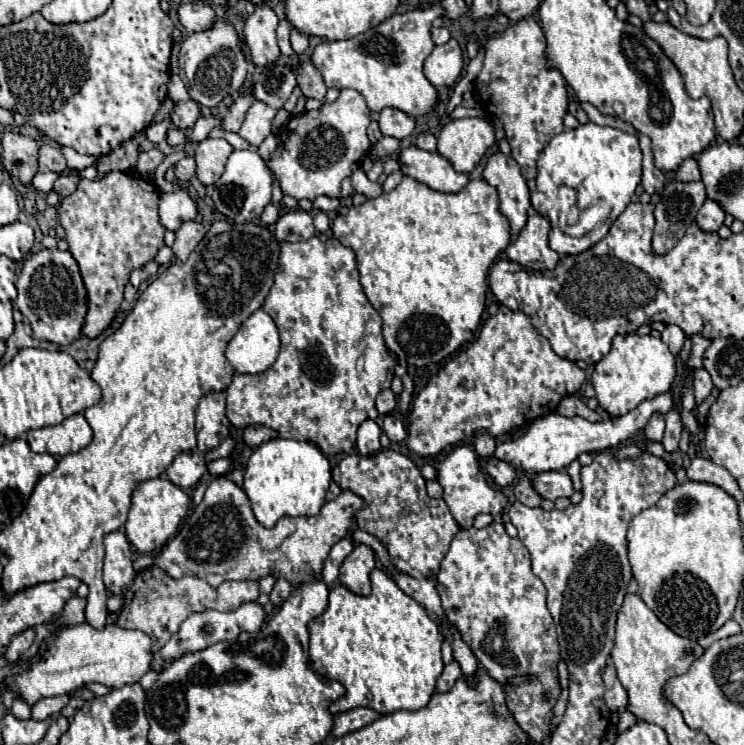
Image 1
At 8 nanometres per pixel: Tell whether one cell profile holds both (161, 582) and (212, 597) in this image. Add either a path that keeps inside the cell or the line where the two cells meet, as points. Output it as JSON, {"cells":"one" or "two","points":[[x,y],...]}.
{"cells":"one","points":[[192,584]]}

